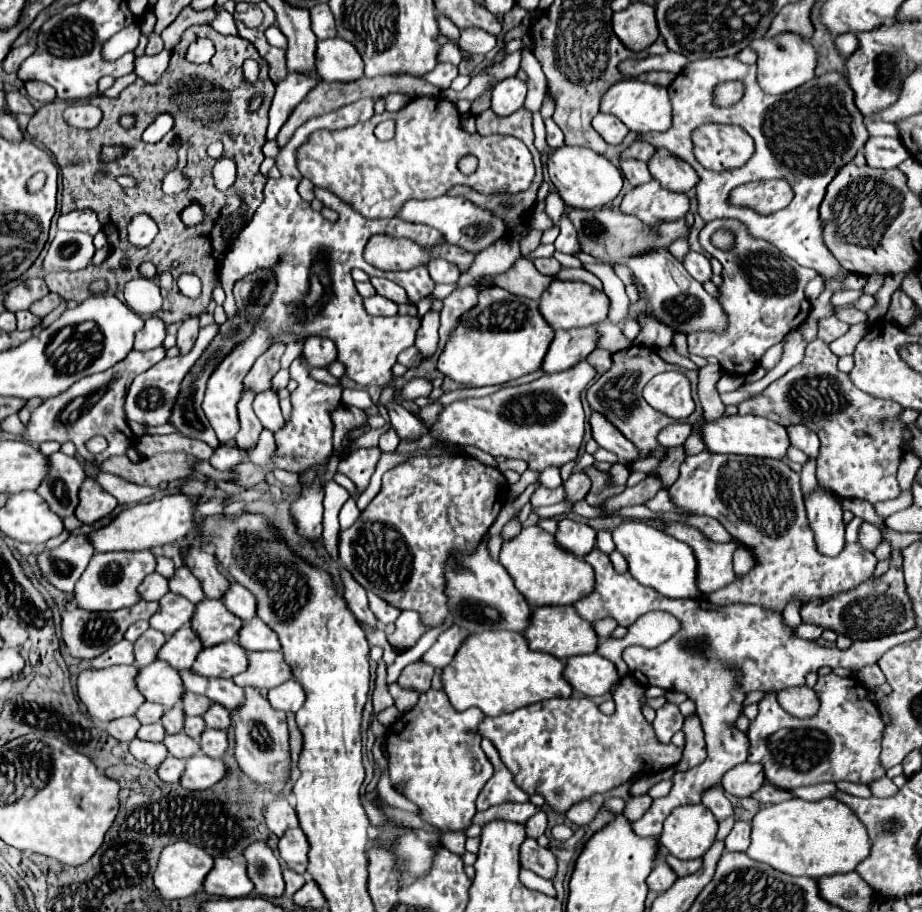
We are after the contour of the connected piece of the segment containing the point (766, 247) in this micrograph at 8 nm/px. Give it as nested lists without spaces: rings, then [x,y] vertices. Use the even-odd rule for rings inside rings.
[[[715,219],[707,223],[699,233],[701,247],[723,265],[723,283],[719,285],[719,303],[727,315],[727,329],[723,333],[699,331],[689,333],[689,353],[701,357],[717,357],[723,371],[729,375],[747,375],[757,367],[763,353],[783,337],[795,331],[809,315],[811,303],[805,297],[805,285],[817,277],[813,269],[801,267],[771,243],[757,239],[749,229],[735,219]],[[717,229],[729,229],[737,235],[733,251],[721,251],[711,245],[711,235]]]

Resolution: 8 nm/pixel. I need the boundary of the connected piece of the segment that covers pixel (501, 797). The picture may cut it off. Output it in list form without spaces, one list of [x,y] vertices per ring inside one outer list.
[[[489,739],[481,741],[481,749],[485,751],[487,759],[493,765],[493,775],[483,787],[483,791],[477,797],[477,811],[485,811],[493,805],[501,805],[505,801],[529,801],[529,795],[523,793],[515,783],[509,773],[509,769],[503,765],[499,759],[499,753],[493,749],[493,743]]]

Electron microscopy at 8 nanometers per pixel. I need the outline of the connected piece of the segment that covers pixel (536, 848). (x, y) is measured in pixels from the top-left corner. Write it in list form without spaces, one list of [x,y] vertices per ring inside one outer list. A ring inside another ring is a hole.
[[[529,837],[519,847],[519,859],[521,859],[523,869],[531,869],[533,873],[537,873],[539,877],[545,877],[545,879],[553,879],[553,875],[557,871],[555,855]]]

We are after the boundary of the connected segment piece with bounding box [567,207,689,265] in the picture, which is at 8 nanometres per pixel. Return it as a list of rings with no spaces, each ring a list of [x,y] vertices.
[[[609,207],[591,209],[591,211],[585,211],[585,209],[569,209],[567,217],[575,225],[575,229],[577,229],[581,249],[585,253],[593,255],[593,257],[603,259],[609,265],[623,263],[631,255],[635,255],[635,253],[639,255],[639,253],[643,253],[647,249],[653,249],[653,247],[669,247],[675,239],[679,239],[679,237],[683,237],[683,235],[689,233],[685,221],[661,223],[659,227],[647,227],[637,217],[625,215],[621,211],[613,211]]]

